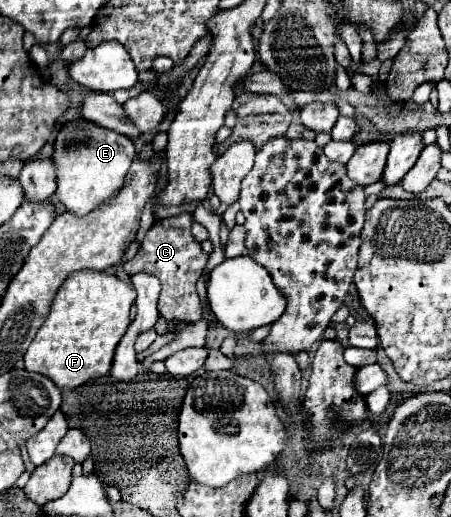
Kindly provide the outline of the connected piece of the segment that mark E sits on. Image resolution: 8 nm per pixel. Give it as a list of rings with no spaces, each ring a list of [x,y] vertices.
[[[85,118],[65,120],[59,126],[53,144],[51,160],[57,172],[57,190],[53,198],[59,200],[67,212],[85,216],[91,210],[107,204],[107,200],[111,200],[119,192],[119,188],[123,188],[125,176],[135,158],[137,150],[127,136],[97,126],[95,122],[89,122]]]

